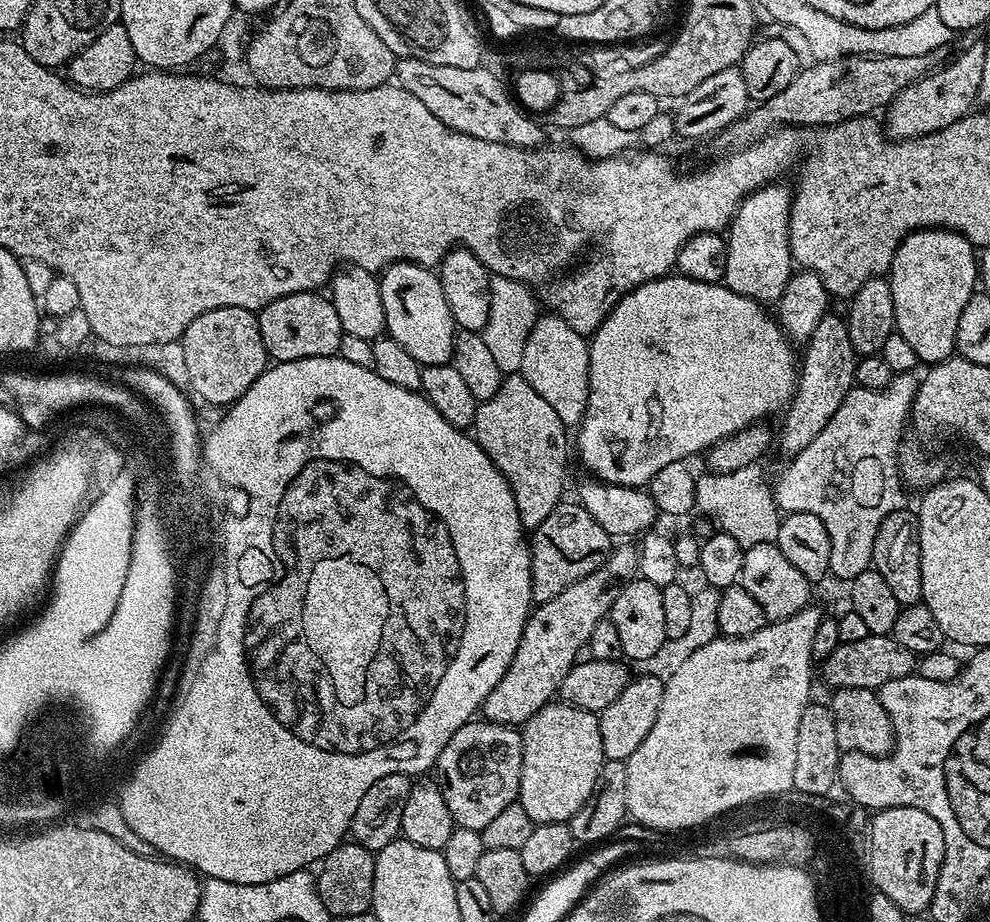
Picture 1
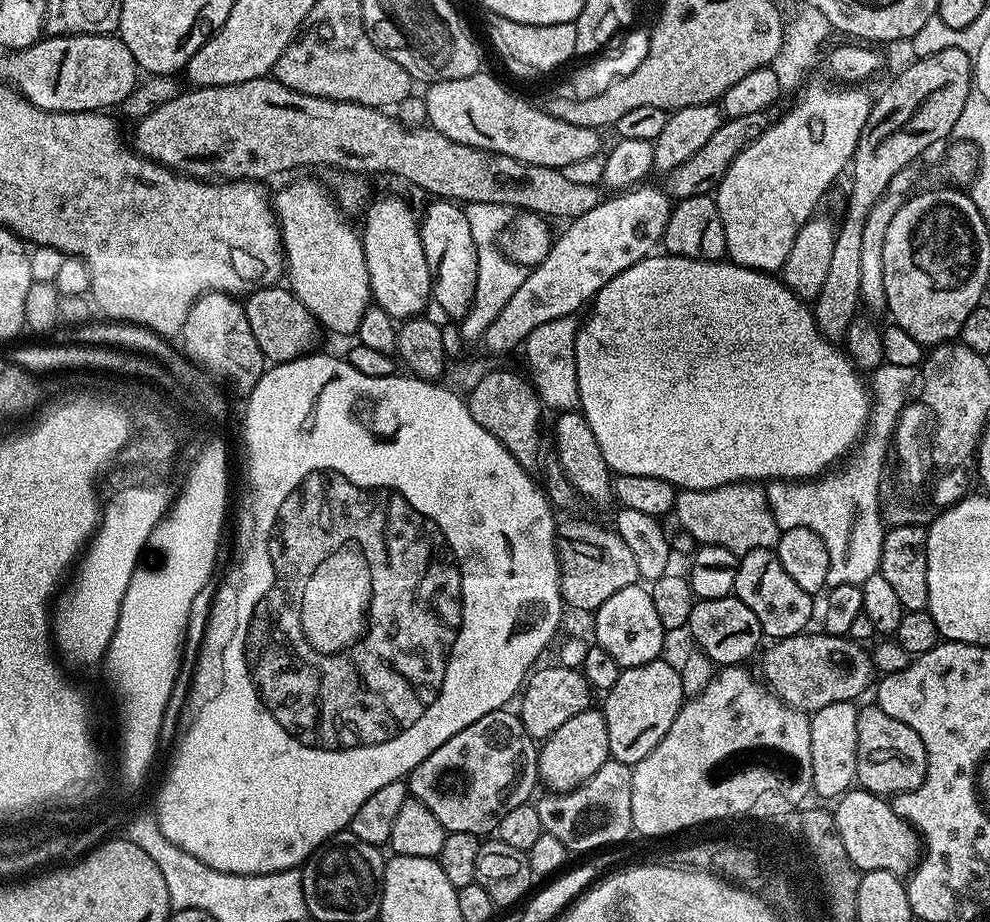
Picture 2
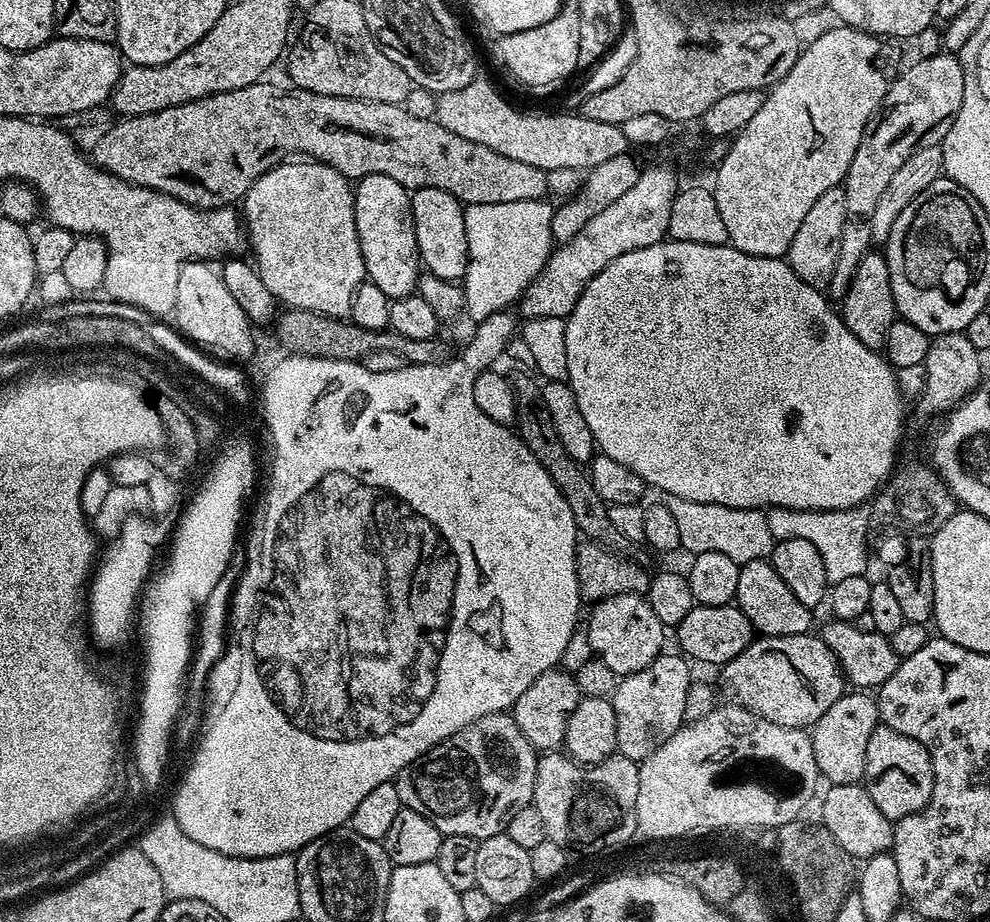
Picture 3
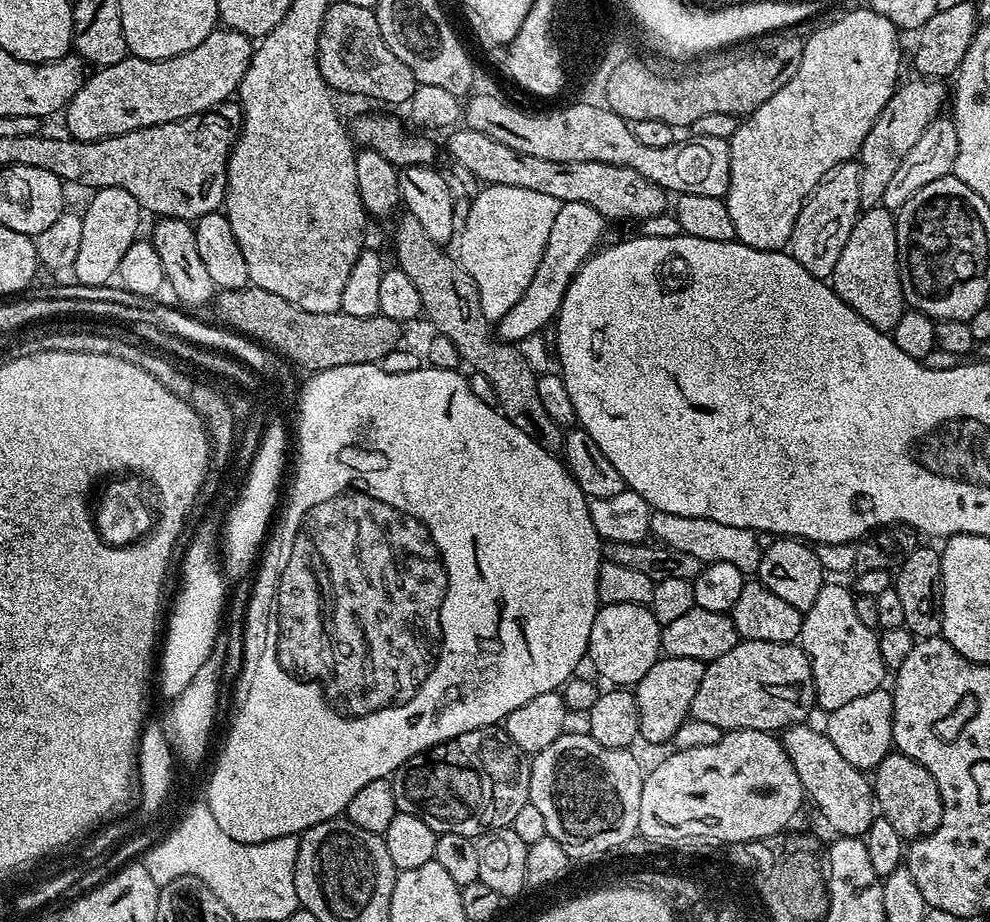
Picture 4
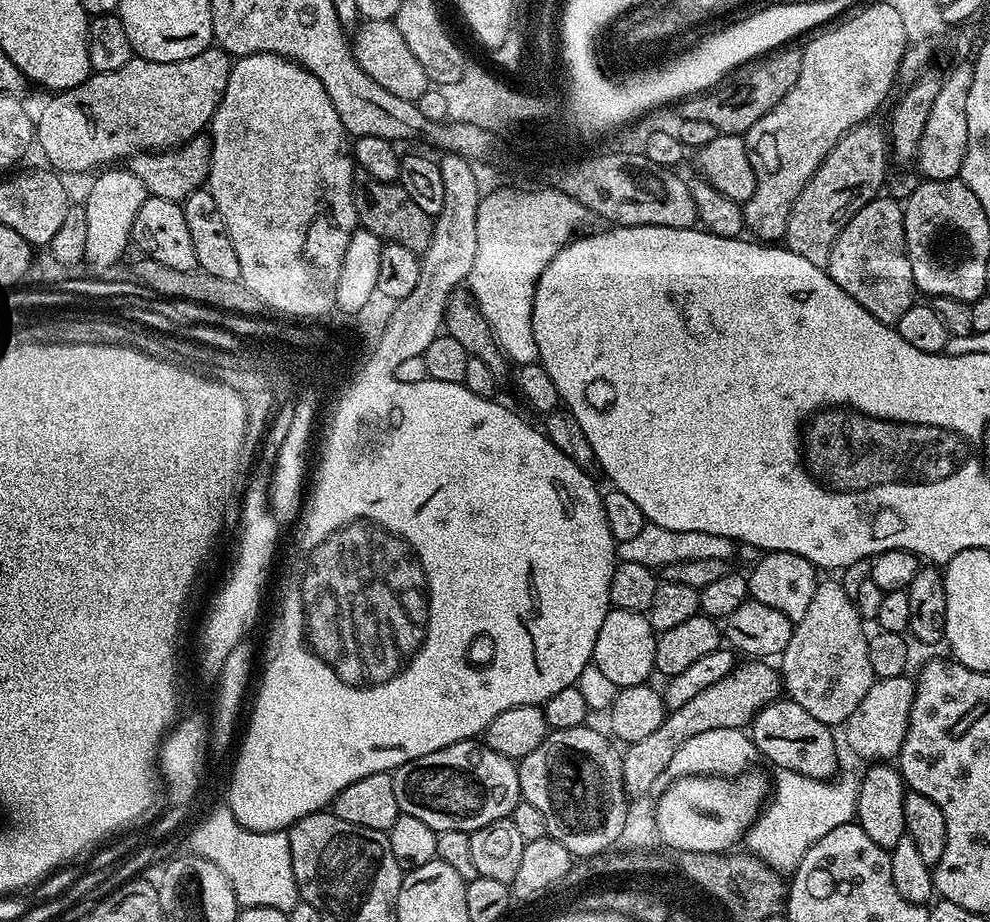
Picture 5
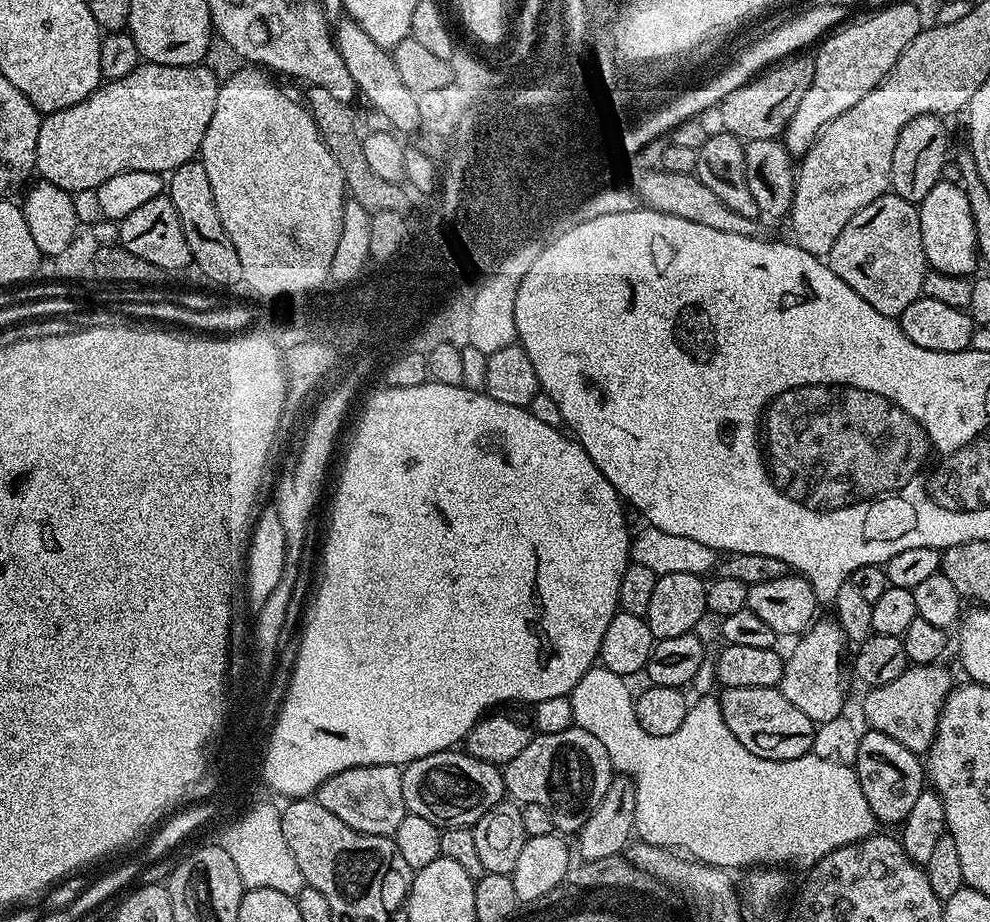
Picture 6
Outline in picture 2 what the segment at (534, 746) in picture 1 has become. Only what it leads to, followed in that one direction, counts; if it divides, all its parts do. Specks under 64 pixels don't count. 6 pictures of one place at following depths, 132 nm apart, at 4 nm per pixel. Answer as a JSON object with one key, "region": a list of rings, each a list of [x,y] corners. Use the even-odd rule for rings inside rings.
{"region":[[[589,710],[562,722],[538,748],[538,780],[549,793],[565,794],[581,788],[585,782],[610,759],[606,738],[606,718],[603,711]]]}

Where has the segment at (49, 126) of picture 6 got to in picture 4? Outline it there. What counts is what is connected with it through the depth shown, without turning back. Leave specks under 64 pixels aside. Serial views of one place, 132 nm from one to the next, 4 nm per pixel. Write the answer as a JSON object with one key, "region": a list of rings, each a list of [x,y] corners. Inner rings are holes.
{"region":[[[220,26],[205,40],[198,42],[194,50],[186,50],[186,54],[178,54],[169,60],[143,60],[129,54],[122,62],[114,62],[105,68],[97,67],[93,71],[96,73],[85,79],[78,94],[74,94],[62,113],[64,124],[68,127],[67,135],[74,140],[101,140],[107,136],[126,134],[130,130],[142,130],[146,126],[178,122],[231,101],[250,66],[253,47],[253,41],[246,34]]]}

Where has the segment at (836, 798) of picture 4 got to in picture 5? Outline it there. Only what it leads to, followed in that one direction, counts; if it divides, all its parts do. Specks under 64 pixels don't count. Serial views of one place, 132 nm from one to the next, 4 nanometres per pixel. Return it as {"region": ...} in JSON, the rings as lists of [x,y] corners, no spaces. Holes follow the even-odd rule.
{"region":[[[791,698],[773,700],[771,704],[752,717],[750,725],[752,746],[759,755],[761,752],[770,763],[776,764],[777,769],[794,770],[798,774],[809,776],[815,780],[832,778],[837,775],[836,740],[832,737],[832,732],[833,729],[829,725],[818,722],[818,718],[814,718],[811,714],[806,714],[806,710],[802,710],[802,706],[798,706],[798,702],[794,702]]]}

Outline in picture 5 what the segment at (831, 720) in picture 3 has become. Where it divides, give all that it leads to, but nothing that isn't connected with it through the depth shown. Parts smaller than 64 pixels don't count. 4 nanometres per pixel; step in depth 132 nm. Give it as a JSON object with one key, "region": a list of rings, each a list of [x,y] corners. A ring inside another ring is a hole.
{"region":[[[905,674],[898,678],[882,678],[873,680],[870,690],[866,690],[866,698],[858,702],[854,714],[842,725],[844,740],[848,748],[864,762],[892,762],[899,757],[902,742],[906,738],[906,730],[910,722],[910,706],[914,706],[916,681]]]}

